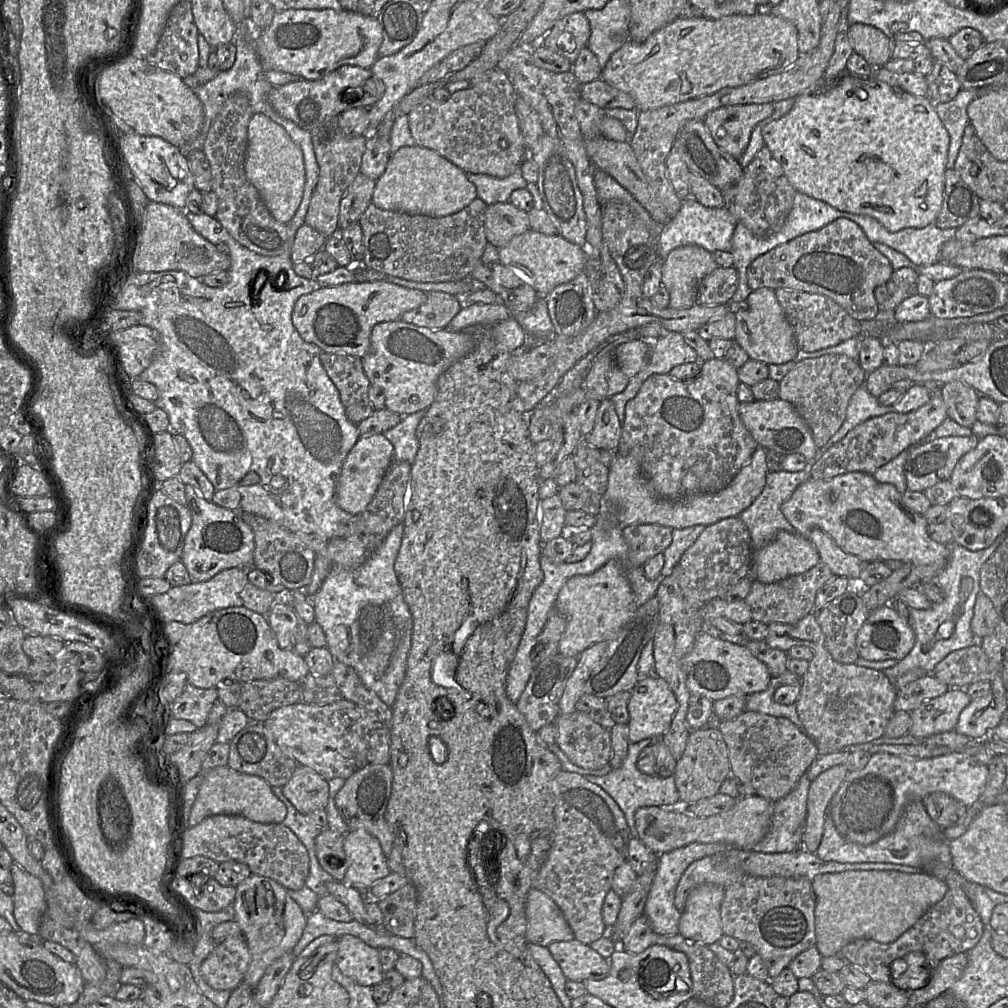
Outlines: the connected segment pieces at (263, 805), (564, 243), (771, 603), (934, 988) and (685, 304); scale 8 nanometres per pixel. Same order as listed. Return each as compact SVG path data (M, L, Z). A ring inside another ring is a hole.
M228 765L203 771L201 774L202 782L188 820L189 827L218 814L241 815L264 824L280 824L285 819L286 805L275 796L272 787L263 778L238 772Z
M531 229L513 237L498 249L499 262L528 278L540 296L548 295L556 286L567 283L585 270L587 256L583 249L560 234L545 235Z
M819 562L805 573L790 576L777 582L764 584L754 581L744 601L751 610L752 620L756 622L766 625L771 623L796 624L814 612L817 592L833 577L829 566Z
M959 953L941 961L923 987L905 991L908 993L911 1005L926 1005L946 993L961 978L967 962L967 953Z
M698 245L672 250L662 263L662 285L669 292L669 307L690 308L697 303L700 282L719 265L712 252Z

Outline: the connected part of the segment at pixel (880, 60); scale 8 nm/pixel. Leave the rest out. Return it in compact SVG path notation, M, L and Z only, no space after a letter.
M849 24L848 36L854 52L876 68L883 67L892 59L894 39L880 29L863 24Z

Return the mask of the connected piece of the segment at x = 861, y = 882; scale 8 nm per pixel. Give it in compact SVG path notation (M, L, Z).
M848 870L824 873L812 880L815 895L815 947L822 957L833 956L849 942L856 939L872 939L880 943L891 943L934 904L939 902L949 890L947 884L928 873L904 873L896 870Z

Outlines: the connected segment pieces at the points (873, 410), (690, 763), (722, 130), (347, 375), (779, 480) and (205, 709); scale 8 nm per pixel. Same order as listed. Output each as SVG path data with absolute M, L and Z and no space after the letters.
M864 384L861 385L849 401L845 420L839 430L823 447L818 448L818 457L820 458L829 447L844 438L856 426L870 418L882 416L892 411L892 406L881 405L878 402L878 397L873 396Z
M709 727L692 730L673 774L680 802L692 804L717 794L729 775L731 775L729 753L721 732Z
M771 102L723 106L707 114L703 122L715 143L738 160L749 145L754 128L773 111Z
M322 351L320 360L339 391L348 420L357 425L368 418L375 409L368 397L371 384L364 373L361 358Z
M805 468L799 472L787 472L784 470L768 472L766 483L761 494L739 515L739 518L746 524L751 536L752 565L749 574L750 578L756 579L756 570L753 564L753 551L758 551L766 546L780 531L784 530L795 533L795 529L782 513L781 506L793 495L798 486L808 479L809 468Z
M187 683L184 691L170 705L170 714L176 719L192 722L197 728L204 727L213 703L218 699L217 688L198 688Z

